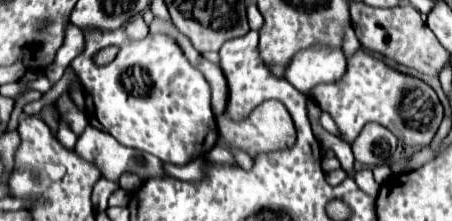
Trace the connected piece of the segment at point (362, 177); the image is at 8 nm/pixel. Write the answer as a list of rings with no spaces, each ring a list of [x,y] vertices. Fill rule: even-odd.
[[[364,168],[364,170],[356,172],[354,180],[356,180],[358,188],[362,188],[368,196],[372,196],[372,198],[376,198],[376,196],[378,196],[378,184],[376,184],[376,180],[374,180],[374,176],[372,176],[372,170],[370,170],[370,168]]]

